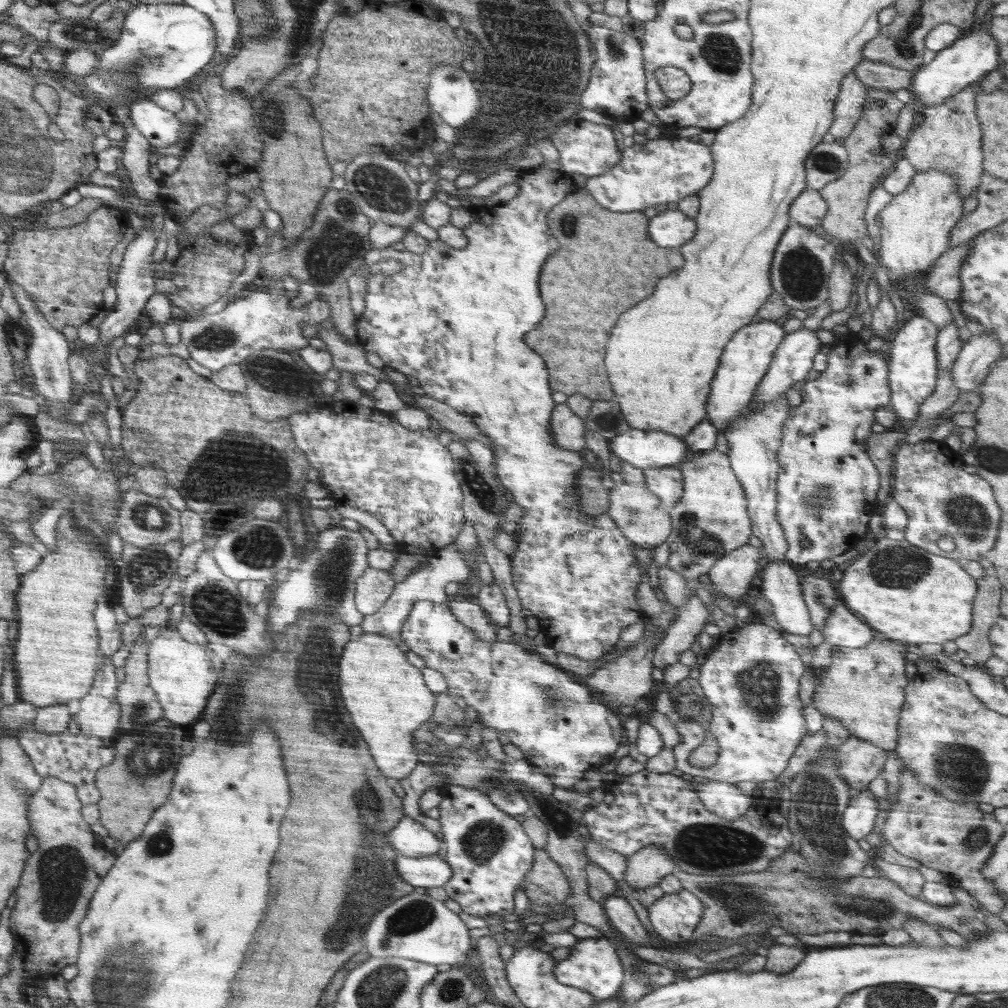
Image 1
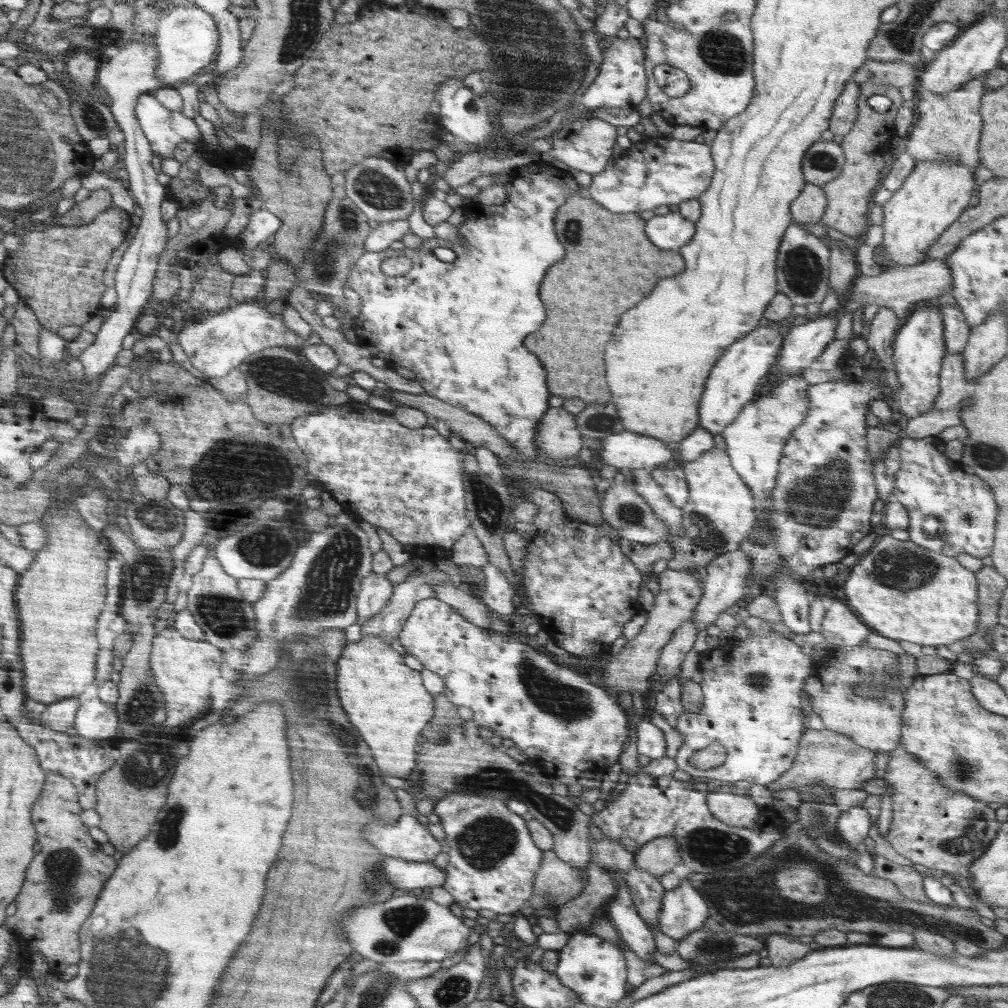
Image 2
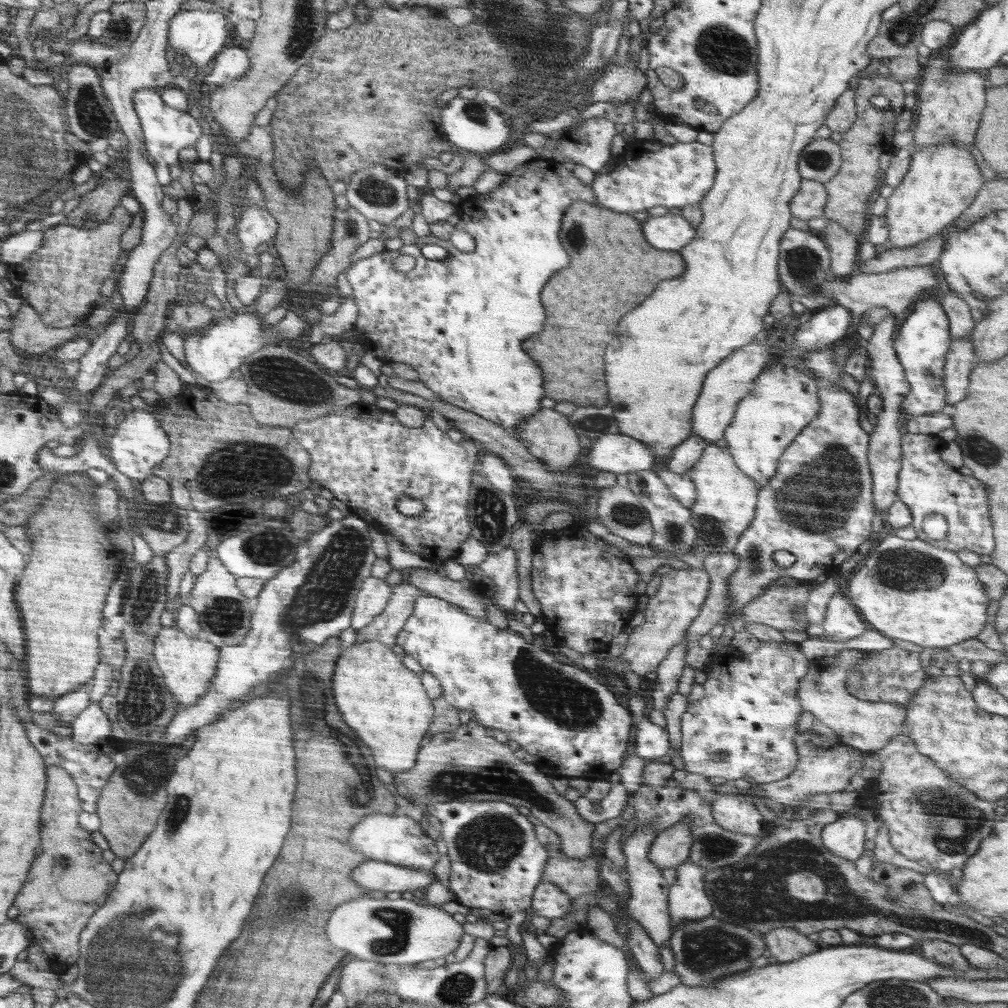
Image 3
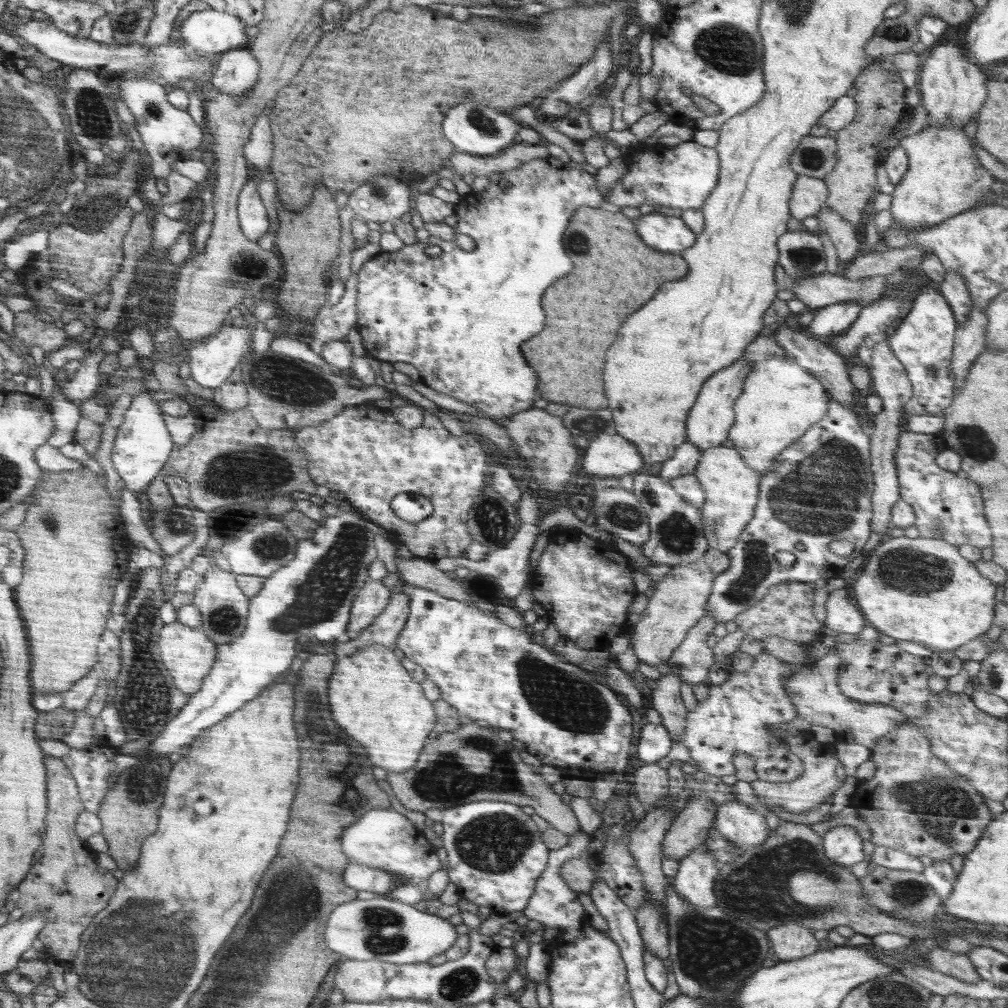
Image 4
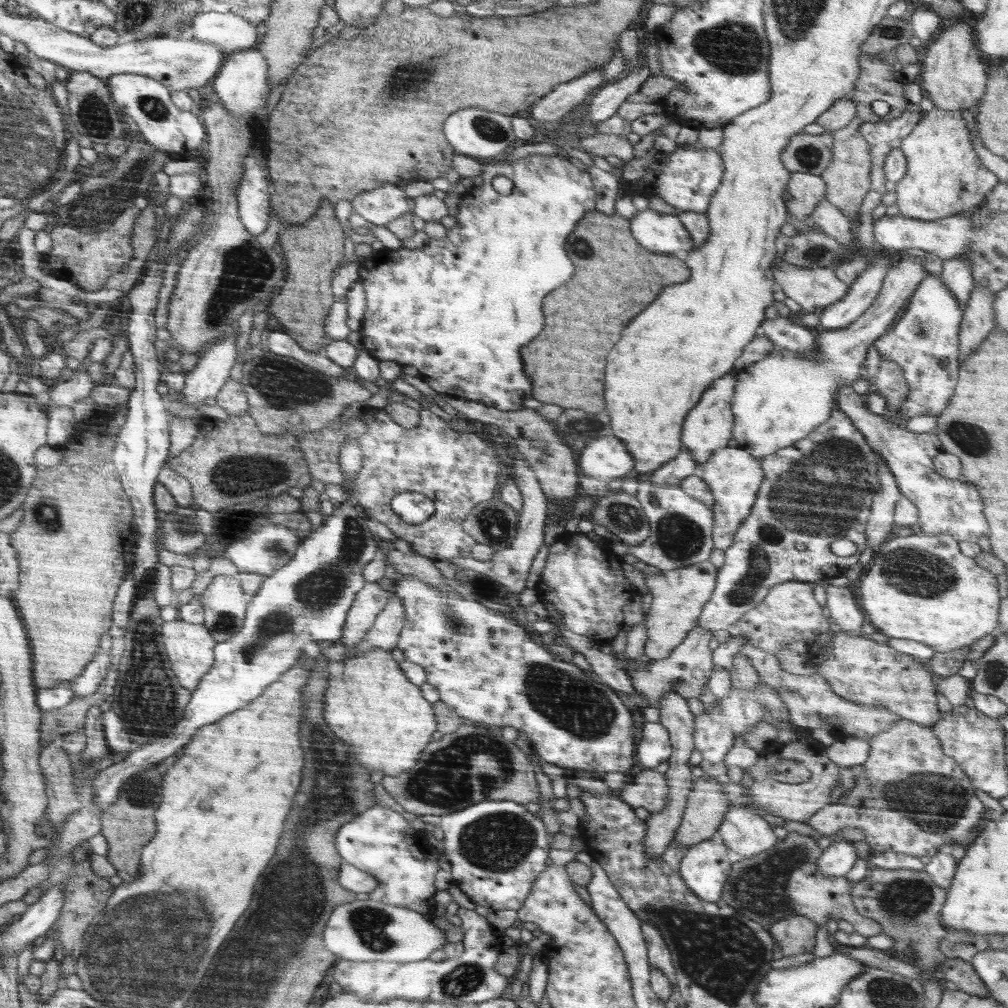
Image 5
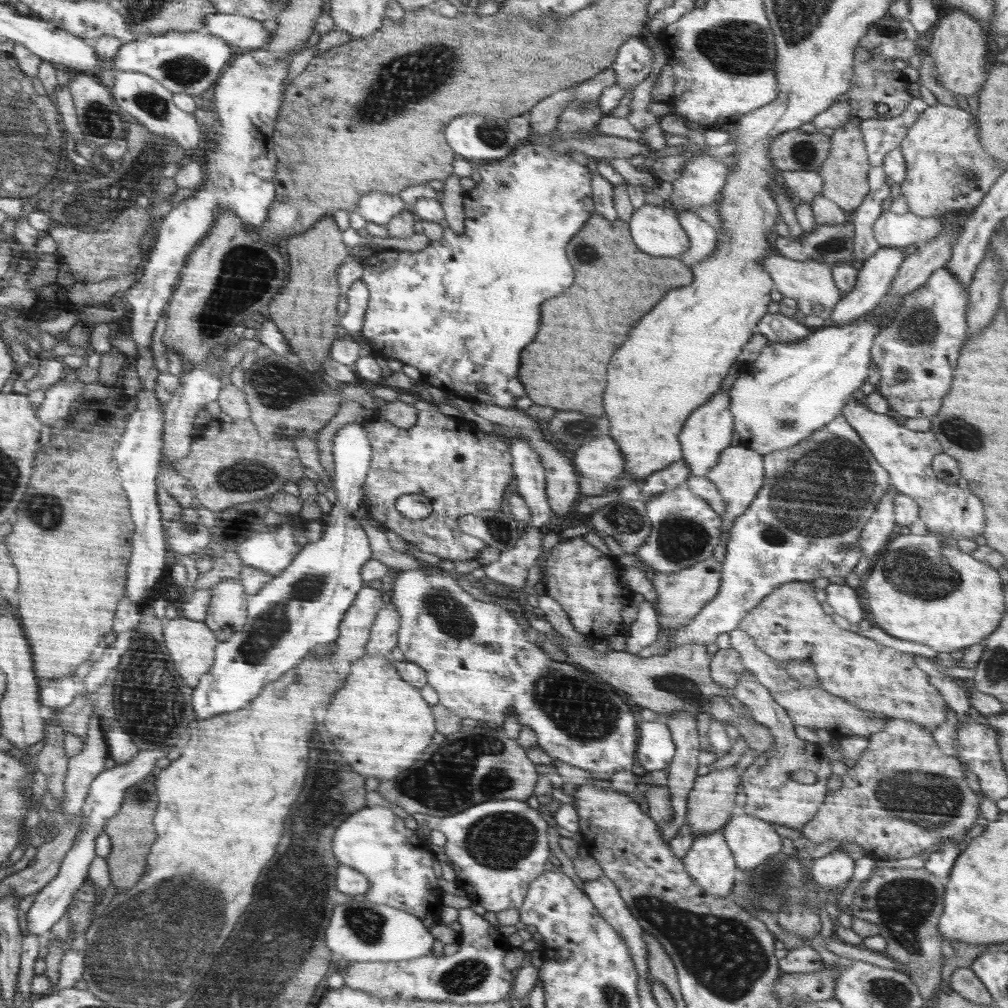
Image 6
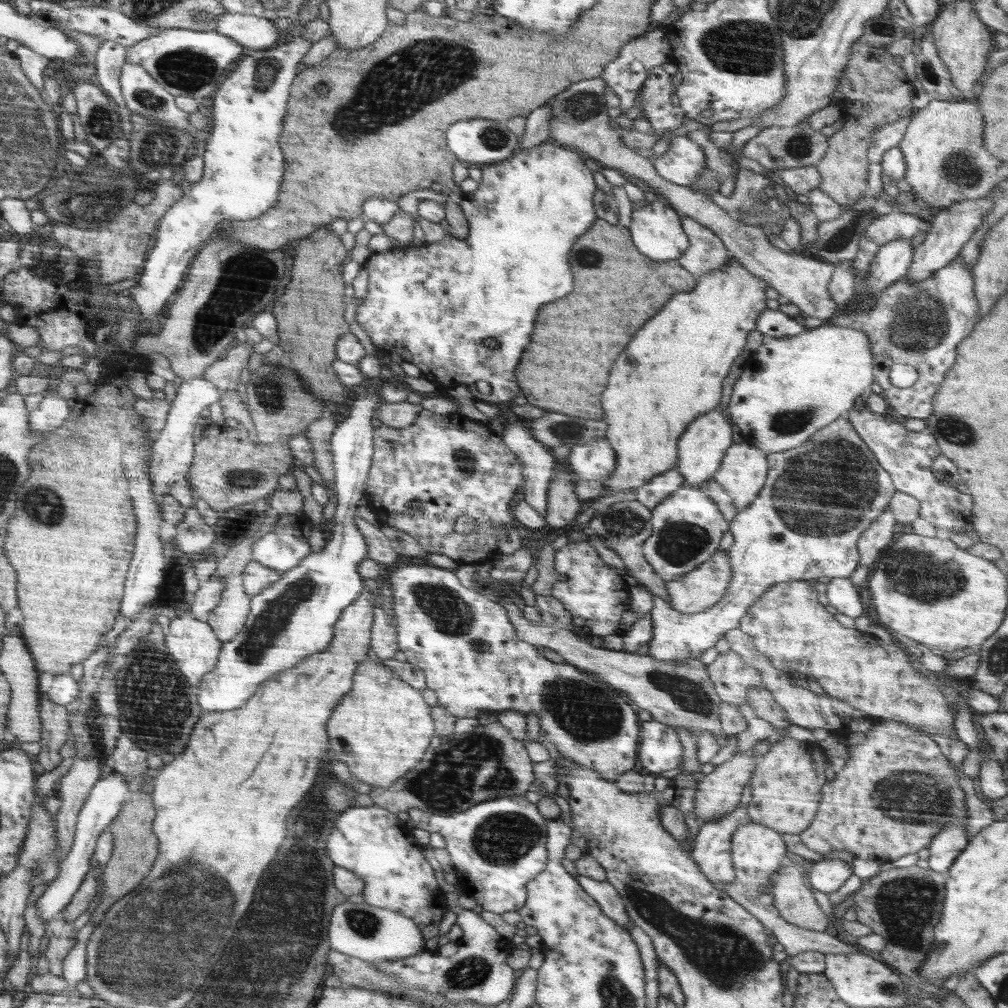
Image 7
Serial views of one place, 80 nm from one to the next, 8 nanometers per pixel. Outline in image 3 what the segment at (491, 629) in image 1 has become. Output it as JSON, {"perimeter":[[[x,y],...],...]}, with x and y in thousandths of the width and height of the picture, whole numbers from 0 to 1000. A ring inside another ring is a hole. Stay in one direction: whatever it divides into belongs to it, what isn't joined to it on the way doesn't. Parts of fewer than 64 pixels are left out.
{"perimeter":[[[421,563],[403,565],[403,577],[415,582],[425,590],[439,594],[441,597],[452,598],[464,609],[476,615],[483,615],[484,602],[480,601],[473,590],[459,583],[455,577],[450,577],[438,566],[425,567]]]}

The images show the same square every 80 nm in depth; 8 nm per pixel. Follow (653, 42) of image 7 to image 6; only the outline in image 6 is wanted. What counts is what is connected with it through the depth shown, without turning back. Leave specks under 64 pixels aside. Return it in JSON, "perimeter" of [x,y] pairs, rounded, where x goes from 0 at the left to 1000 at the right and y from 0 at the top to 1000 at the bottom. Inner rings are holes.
{"perimeter":[[[636,37],[621,40],[612,50],[612,57],[606,67],[611,74],[611,84],[617,88],[629,88],[647,68],[647,45],[641,44]]]}

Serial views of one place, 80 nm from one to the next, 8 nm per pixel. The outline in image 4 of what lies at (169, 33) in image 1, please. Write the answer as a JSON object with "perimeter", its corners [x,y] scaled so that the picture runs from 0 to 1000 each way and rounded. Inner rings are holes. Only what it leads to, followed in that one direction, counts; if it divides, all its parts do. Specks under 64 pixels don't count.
{"perimeter":[[[211,8],[189,13],[179,27],[179,36],[200,56],[216,57],[225,50],[243,48],[249,41],[241,19]]]}

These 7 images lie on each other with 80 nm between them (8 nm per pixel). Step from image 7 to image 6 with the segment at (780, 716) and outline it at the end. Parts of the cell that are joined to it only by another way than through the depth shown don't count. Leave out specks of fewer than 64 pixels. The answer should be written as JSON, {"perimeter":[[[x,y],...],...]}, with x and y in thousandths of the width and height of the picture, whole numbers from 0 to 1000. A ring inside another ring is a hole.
{"perimeter":[[[741,665],[728,682],[728,692],[743,702],[745,710],[750,716],[761,720],[769,731],[766,744],[752,748],[748,757],[739,762],[735,768],[734,779],[738,781],[740,796],[739,808],[749,810],[766,817],[774,817],[796,824],[797,819],[808,812],[812,803],[817,796],[819,787],[822,785],[821,772],[825,768],[821,751],[818,750],[816,737],[794,734],[789,726],[789,719],[781,706],[768,697],[764,687]],[[791,764],[801,764],[810,769],[810,776],[795,777],[785,771]]]}

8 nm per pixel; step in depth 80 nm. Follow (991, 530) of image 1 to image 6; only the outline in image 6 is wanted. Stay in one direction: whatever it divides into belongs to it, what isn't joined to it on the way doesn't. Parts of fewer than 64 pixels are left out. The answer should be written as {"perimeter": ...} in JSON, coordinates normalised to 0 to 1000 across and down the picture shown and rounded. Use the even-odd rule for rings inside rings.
{"perimeter":[[[844,394],[834,411],[853,432],[868,457],[882,470],[884,481],[888,482],[892,489],[903,492],[911,499],[912,514],[923,529],[940,530],[945,535],[964,535],[974,530],[974,498],[960,486],[950,484],[951,481],[930,475],[924,465],[927,451],[936,448],[935,441],[928,436],[925,426],[917,429],[901,427],[897,422],[890,421],[885,414],[865,409],[857,400],[857,397],[849,398]]]}

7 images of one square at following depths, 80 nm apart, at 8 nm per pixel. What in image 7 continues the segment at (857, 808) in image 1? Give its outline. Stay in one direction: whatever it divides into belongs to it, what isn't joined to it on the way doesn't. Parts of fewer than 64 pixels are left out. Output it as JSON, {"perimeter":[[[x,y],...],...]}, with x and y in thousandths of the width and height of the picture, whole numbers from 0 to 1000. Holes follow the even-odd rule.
{"perimeter":[[[834,852],[809,853],[802,869],[806,881],[819,888],[829,885],[845,869],[845,862]]]}

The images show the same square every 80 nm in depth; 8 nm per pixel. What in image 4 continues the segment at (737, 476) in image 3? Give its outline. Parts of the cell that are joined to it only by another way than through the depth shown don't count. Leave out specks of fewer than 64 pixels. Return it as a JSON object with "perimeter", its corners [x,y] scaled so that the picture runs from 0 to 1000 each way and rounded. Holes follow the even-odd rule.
{"perimeter":[[[718,441],[708,444],[697,445],[696,452],[692,457],[689,470],[694,482],[699,488],[699,497],[694,506],[696,513],[696,526],[703,545],[715,546],[721,549],[730,540],[733,530],[738,526],[743,516],[748,512],[748,505],[752,498],[753,491],[753,470],[742,462],[742,459],[735,453],[735,450],[728,443],[718,443]]]}

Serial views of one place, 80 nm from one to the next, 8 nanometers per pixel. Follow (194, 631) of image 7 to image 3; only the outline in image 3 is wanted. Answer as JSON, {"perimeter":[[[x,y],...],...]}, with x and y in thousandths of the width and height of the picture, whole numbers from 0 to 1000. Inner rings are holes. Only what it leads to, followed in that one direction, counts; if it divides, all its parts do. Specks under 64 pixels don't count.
{"perimeter":[[[174,620],[163,621],[153,635],[153,651],[165,676],[167,687],[173,688],[179,700],[190,700],[200,688],[204,688],[208,673],[217,657],[216,643],[212,638],[186,630]]]}

